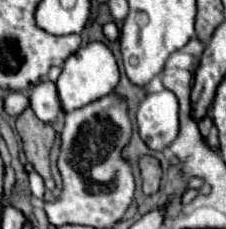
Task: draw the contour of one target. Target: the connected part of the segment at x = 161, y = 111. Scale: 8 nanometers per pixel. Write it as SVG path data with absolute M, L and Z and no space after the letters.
M170 90L146 94L136 112L140 138L152 150L164 150L178 134L178 100Z

